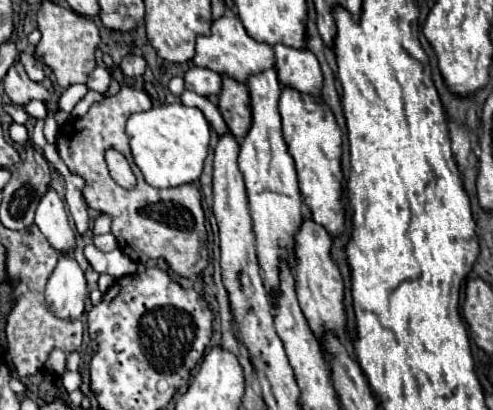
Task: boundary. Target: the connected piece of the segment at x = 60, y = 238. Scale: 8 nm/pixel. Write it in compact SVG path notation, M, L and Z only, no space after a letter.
M48 189L48 193L40 199L36 209L36 225L58 253L70 255L76 251L76 233L70 227L64 203L54 189Z

